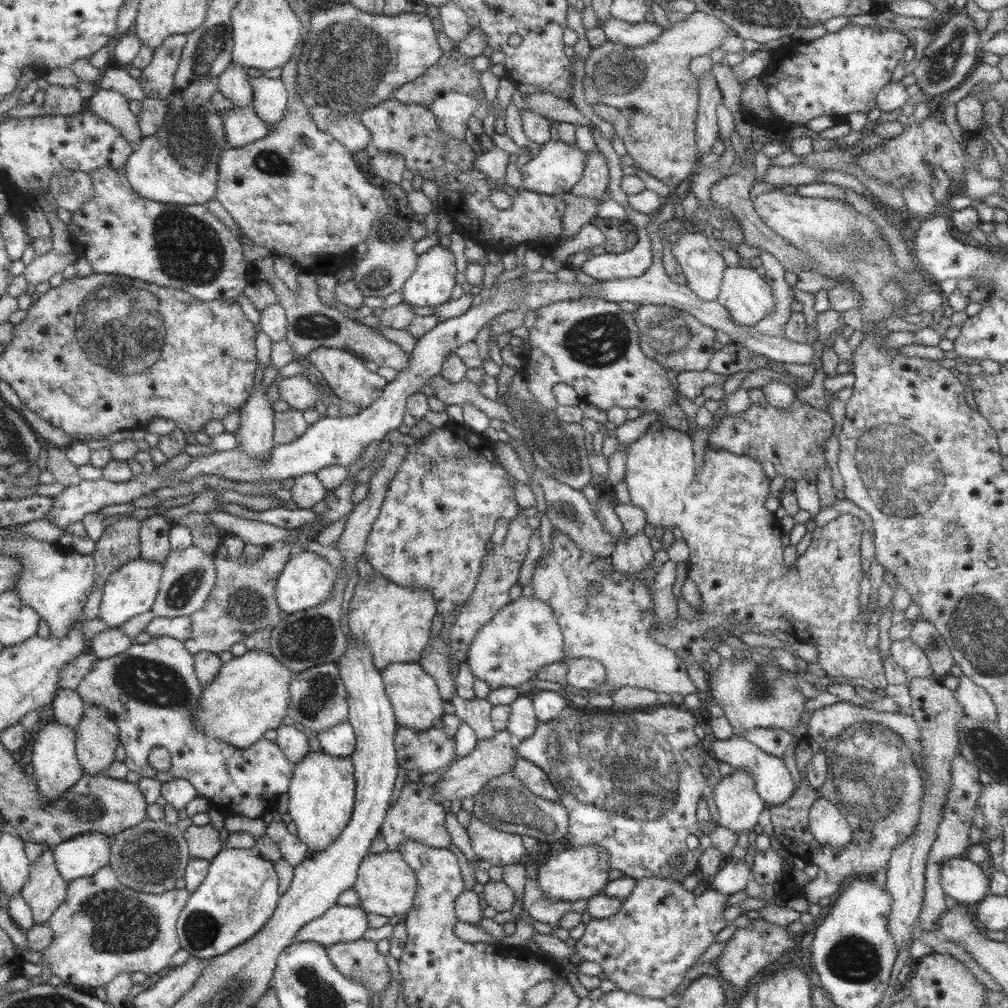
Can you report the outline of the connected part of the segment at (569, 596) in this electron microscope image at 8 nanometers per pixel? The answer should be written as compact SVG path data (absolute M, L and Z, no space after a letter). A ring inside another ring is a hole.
M551 531L550 538L551 550L540 555L533 568L529 582L532 596L546 602L553 610L562 628L565 658L589 658L599 662L605 670L605 682L591 690L572 688L564 680L567 670L562 663L539 668L538 679L558 682L567 693L586 699L596 694L611 695L618 688L627 686L683 697L697 693L697 686L686 673L686 666L679 661L678 654L652 638L657 614L654 612L654 598L645 583L615 572L609 558L595 560L592 554L583 552L562 532ZM595 574L605 576L596 581ZM589 582L599 584L596 594L586 590Z

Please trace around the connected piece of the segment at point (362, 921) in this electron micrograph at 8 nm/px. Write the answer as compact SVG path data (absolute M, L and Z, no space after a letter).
M335 904L318 919L301 927L293 942L313 941L327 948L333 943L361 939L369 928L365 916L366 912L359 906Z

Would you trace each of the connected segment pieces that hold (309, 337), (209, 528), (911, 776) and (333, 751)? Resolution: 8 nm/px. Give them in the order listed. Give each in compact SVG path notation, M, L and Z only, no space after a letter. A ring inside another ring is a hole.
M260 255L257 258L252 261L252 264L255 265L255 272L258 273L259 280L267 282L275 297L278 298L276 303L286 312L285 338L294 355L305 356L310 350L323 346L343 349L362 360L373 362L377 366L388 366L397 372L406 367L408 354L401 351L397 344L385 339L385 336L375 329L361 323L355 323L355 321L341 315L337 311L337 307L328 307L320 301L316 274L311 273L311 288L309 288L309 284L303 284L301 296L298 296L298 294L295 295L296 293L289 291L283 281L275 275L272 266L273 255Z
M187 513L183 515L177 525L184 526L192 534L192 545L204 553L213 555L219 546L220 530L208 519L206 513Z
M857 723L823 745L817 745L805 734L794 748L794 760L800 775L799 788L785 803L770 805L768 810L775 840L791 857L799 858L805 864L818 865L817 877L804 884L806 902L817 903L820 898L837 892L847 879L873 879L877 870L886 872L892 848L909 838L918 824L924 796L924 772L914 763L906 744L895 736L895 732L883 728L883 724ZM819 751L828 760L829 772L823 784L814 789L806 781L805 765ZM817 799L828 800L849 816L853 846L843 845L838 852L812 837L808 829L808 810Z
M347 722L320 731L316 738L321 751L334 757L349 757L357 746L354 730Z

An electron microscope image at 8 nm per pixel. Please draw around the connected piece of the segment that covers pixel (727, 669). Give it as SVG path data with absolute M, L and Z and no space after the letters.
M752 653L740 661L721 659L718 668L708 672L708 677L707 696L723 711L722 716L731 725L734 737L741 737L754 727L781 728L792 733L798 726L799 712L806 706L807 698L799 693L795 676L789 678L783 673L779 678L775 664L769 662L765 654Z

